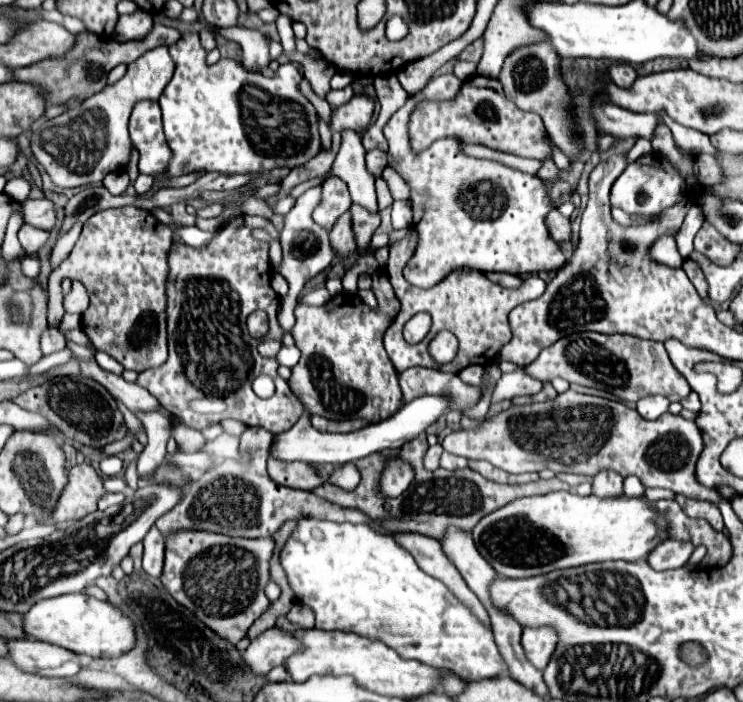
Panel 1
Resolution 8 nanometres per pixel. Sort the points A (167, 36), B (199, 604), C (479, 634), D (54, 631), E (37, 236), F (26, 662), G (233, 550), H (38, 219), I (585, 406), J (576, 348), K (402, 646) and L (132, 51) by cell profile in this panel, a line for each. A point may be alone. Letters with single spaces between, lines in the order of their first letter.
A L
B G
C K
D
E
F
H
I
J

